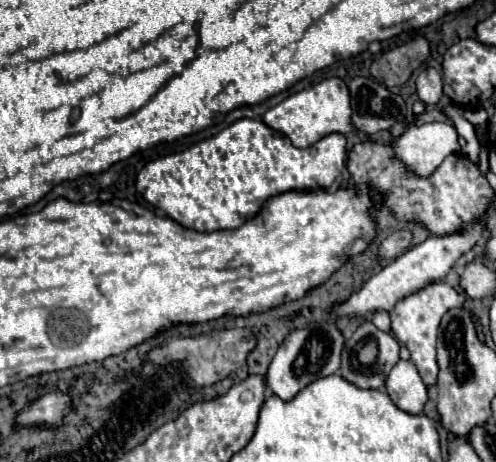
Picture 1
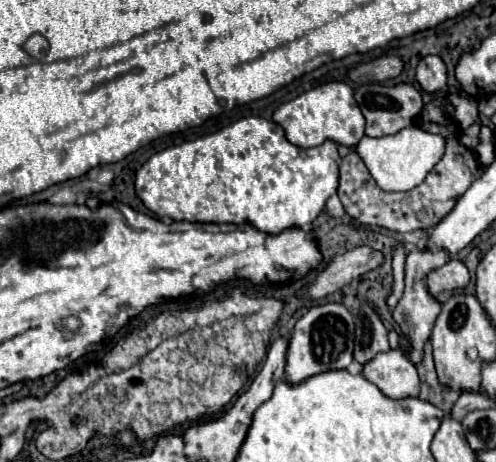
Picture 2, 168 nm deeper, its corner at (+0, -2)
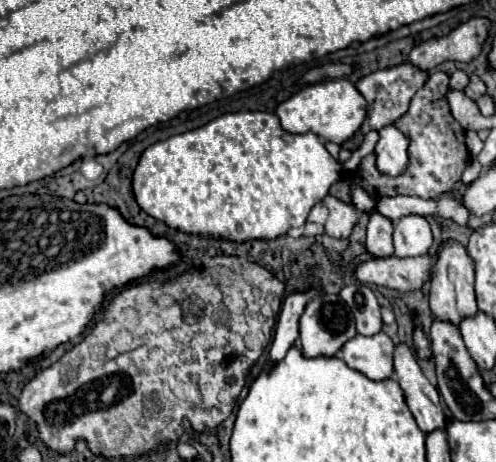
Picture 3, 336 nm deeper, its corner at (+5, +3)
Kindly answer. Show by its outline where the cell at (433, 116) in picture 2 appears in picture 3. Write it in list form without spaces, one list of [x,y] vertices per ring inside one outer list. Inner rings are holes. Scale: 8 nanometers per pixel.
[[[433,72],[429,76],[429,80],[425,82],[425,86],[411,100],[407,114],[395,122],[395,126],[403,134],[411,136],[411,148],[409,148],[411,164],[403,176],[397,176],[397,178],[383,176],[375,168],[375,156],[369,154],[359,162],[359,166],[353,174],[347,174],[341,180],[337,180],[331,186],[329,194],[341,202],[353,206],[353,200],[351,200],[351,186],[353,184],[363,188],[369,196],[375,196],[375,198],[405,194],[405,196],[419,196],[425,200],[433,200],[433,198],[449,192],[461,180],[461,174],[469,162],[469,150],[465,146],[467,132],[451,116],[451,110],[447,106],[449,104],[447,92],[449,92],[449,76],[445,72]]]

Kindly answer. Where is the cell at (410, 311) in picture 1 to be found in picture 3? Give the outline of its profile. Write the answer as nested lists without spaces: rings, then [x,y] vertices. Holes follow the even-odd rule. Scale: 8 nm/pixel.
[[[415,214],[399,218],[393,232],[393,244],[397,258],[427,254],[429,248],[433,246],[433,234],[429,222],[423,216]]]

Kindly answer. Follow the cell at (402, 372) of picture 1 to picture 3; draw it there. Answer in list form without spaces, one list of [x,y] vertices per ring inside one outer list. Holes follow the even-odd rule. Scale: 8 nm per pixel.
[[[379,332],[375,336],[355,336],[343,348],[339,358],[347,362],[349,368],[365,374],[369,380],[381,382],[393,376],[393,356],[395,356],[395,342],[385,334]]]

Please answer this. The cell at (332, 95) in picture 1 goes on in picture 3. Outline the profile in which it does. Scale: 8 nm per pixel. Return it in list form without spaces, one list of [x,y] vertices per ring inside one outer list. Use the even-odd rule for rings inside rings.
[[[347,78],[325,80],[325,82],[309,84],[299,92],[295,92],[285,102],[281,102],[277,106],[277,116],[285,132],[291,132],[291,134],[313,132],[323,140],[343,144],[361,128],[367,116],[367,102]]]

